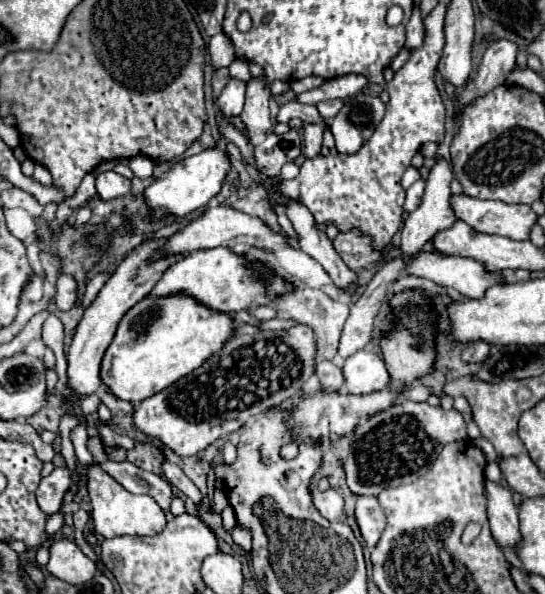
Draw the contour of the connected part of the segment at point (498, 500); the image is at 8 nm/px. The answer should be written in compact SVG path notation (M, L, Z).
M485 480L485 498L487 498L487 516L491 524L493 538L499 546L511 546L521 540L519 534L519 520L517 520L517 506L513 504L511 490Z

